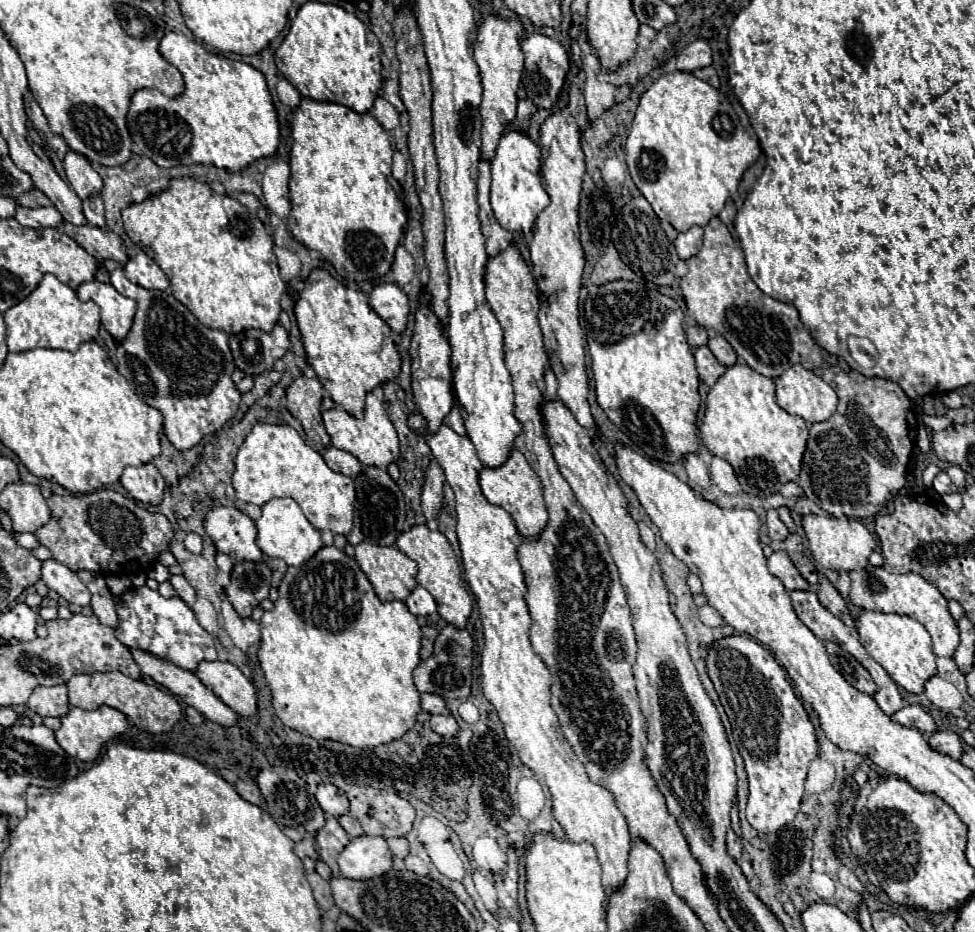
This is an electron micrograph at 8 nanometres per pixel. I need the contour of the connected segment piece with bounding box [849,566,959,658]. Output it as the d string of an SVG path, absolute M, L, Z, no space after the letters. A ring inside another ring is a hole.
M867 566L861 572L849 572L851 576L851 592L849 600L865 610L879 610L879 612L891 612L891 614L905 614L917 622L921 622L933 640L933 652L935 656L951 658L955 648L959 646L959 630L957 622L951 618L947 610L947 600L943 594L929 584L923 576L907 572L907 574L893 574L885 568Z

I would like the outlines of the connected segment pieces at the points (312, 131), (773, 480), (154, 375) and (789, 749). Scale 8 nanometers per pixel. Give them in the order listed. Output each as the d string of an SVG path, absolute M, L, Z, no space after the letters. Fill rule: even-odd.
M301 98L301 104L293 110L291 138L291 234L301 244L319 252L327 262L331 262L337 274L341 276L351 276L357 282L367 282L385 276L393 264L395 248L407 224L405 204L395 188L397 182L391 176L393 144L389 132L383 130L369 112L359 114L341 104Z
M745 364L727 366L719 382L709 390L699 432L709 452L733 466L741 490L753 496L775 494L783 484L799 476L809 436L805 420L787 414L775 402L773 380Z
M121 268L111 272L111 284L119 294L137 302L135 322L129 334L117 344L115 358L119 374L135 388L137 396L145 404L157 408L163 414L163 432L177 450L183 452L199 446L205 436L215 434L227 420L231 420L241 404L241 394L231 380L235 364L229 350L229 334L203 326L179 300L175 300L173 294L167 296L163 292L151 292L129 282Z
M725 636L715 640L707 654L707 674L719 694L749 780L747 822L757 832L777 832L793 822L799 812L807 766L817 758L815 726L801 700L795 696L787 672L769 650L749 636Z

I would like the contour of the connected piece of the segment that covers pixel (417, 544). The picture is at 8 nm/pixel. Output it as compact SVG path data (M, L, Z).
M419 524L419 526L411 526L407 532L399 534L397 548L405 556L409 556L411 560L417 562L415 580L419 586L429 590L429 594L435 598L437 612L441 614L441 618L445 618L449 624L453 624L457 628L465 628L467 618L471 614L473 600L471 600L471 594L467 592L465 582L461 580L461 566L457 562L457 556L453 552L449 540L441 532L433 532L425 524Z

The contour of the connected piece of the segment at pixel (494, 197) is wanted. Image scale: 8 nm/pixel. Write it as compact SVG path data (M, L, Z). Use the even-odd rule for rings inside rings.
M523 132L503 134L495 160L491 162L491 206L497 222L509 232L531 232L537 214L549 204L549 196L541 182L541 150Z

